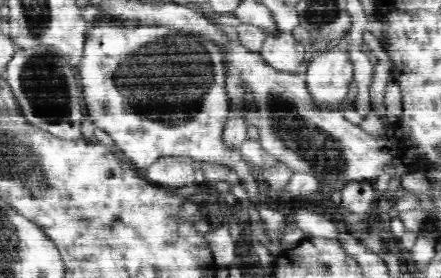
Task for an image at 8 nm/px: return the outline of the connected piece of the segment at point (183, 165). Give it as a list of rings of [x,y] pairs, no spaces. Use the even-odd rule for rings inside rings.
[[[162,156],[144,172],[150,182],[158,182],[159,185],[168,185],[172,188],[194,183],[192,160],[187,156]]]

